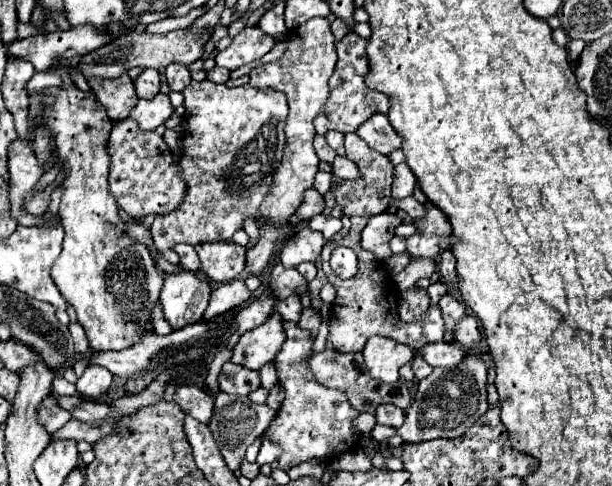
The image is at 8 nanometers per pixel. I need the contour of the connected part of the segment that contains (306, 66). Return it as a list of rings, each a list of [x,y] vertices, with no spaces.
[[[315,17],[305,25],[287,33],[287,49],[281,59],[273,63],[265,63],[263,67],[257,67],[249,73],[251,87],[259,87],[259,89],[269,87],[275,91],[283,91],[289,99],[289,117],[285,123],[285,135],[287,135],[285,155],[279,169],[275,171],[269,195],[263,201],[261,217],[259,217],[261,221],[269,219],[275,225],[285,225],[287,219],[301,205],[303,191],[313,187],[315,173],[319,171],[317,169],[319,157],[313,151],[313,137],[315,137],[313,119],[319,115],[319,111],[323,111],[329,99],[327,81],[333,75],[335,63],[337,63],[337,53],[335,53],[335,39],[329,29],[329,21]]]

